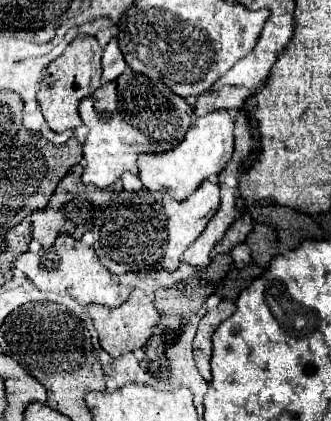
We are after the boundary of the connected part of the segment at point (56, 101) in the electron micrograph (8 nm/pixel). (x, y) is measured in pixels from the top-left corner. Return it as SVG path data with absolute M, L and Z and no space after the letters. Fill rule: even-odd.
M100 61L88 63L88 69L76 69L74 73L46 73L40 91L38 91L38 103L44 113L44 119L48 127L54 133L62 133L68 129L76 129L82 125L82 119L78 115L78 105L84 97L92 95L102 85L102 67Z

